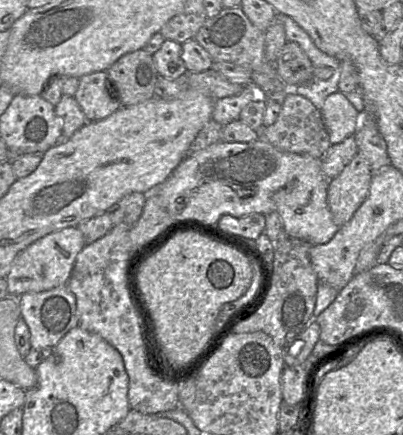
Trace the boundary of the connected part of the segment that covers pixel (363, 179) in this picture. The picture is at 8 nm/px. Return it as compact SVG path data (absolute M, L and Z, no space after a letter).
M358 153L338 176L329 180L327 203L339 228L352 218L366 199L373 174L366 157Z

